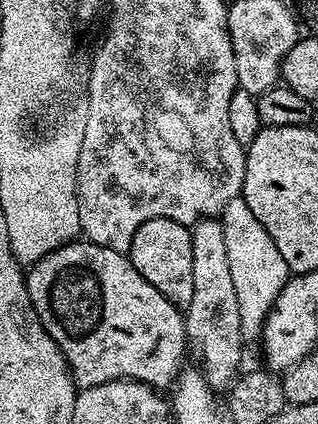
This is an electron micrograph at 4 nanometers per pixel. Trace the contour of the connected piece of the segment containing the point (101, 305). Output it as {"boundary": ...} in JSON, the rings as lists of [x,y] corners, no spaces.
{"boundary":[[[88,241],[64,243],[28,268],[25,285],[43,329],[59,345],[78,388],[116,379],[134,379],[154,389],[169,389],[176,384],[183,370],[181,358],[187,352],[185,316],[177,304],[167,301],[134,269],[128,254]]]}

